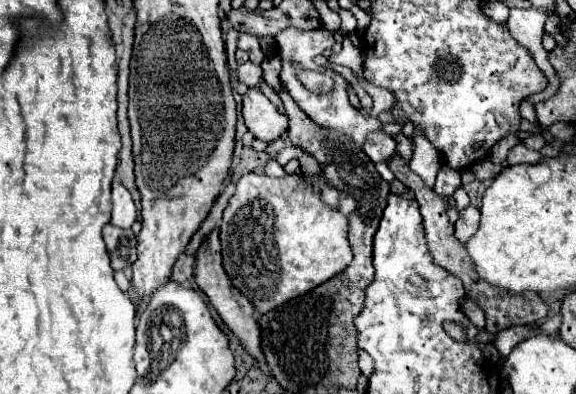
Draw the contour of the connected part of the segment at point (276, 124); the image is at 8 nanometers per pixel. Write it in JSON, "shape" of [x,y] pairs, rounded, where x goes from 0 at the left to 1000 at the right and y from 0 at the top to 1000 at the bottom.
{"shape":[[[450,221],[422,241],[422,302],[432,338],[460,363],[481,358],[498,332],[498,297],[453,236]]]}

